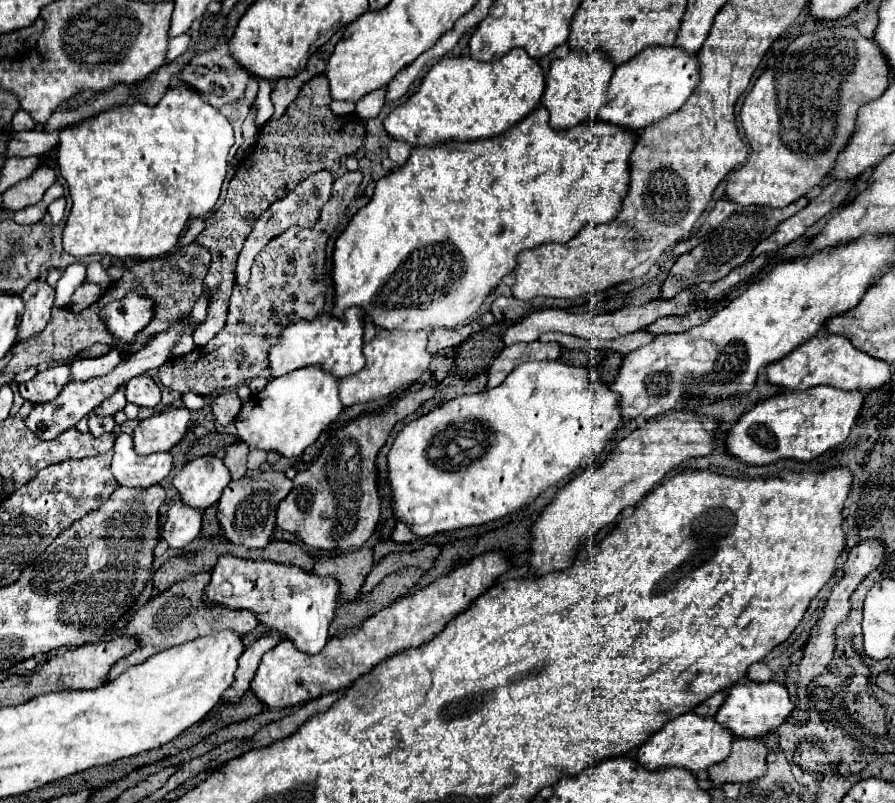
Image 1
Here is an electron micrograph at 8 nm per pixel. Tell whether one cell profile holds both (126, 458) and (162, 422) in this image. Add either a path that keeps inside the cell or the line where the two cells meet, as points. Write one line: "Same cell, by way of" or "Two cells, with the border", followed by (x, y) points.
Two cells, with the border (132, 435), (134, 449), (138, 455), (144, 456), (149, 455), (150, 453), (170, 452)

